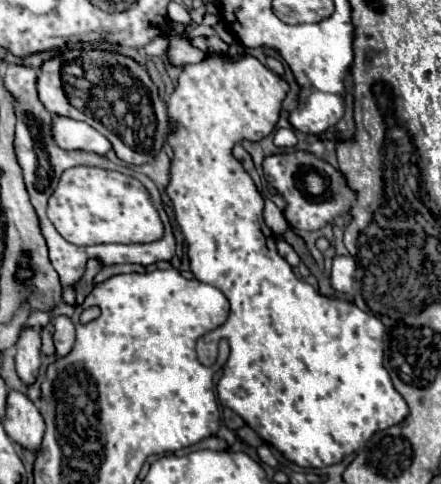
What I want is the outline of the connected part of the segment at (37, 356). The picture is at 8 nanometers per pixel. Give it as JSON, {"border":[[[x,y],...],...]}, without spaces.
{"border":[[[23,329],[17,341],[15,353],[15,367],[17,375],[25,385],[33,385],[41,365],[41,337],[35,329]]]}

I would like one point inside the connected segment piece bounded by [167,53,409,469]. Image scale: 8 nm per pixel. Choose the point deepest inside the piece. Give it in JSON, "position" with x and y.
{"position":[305,372]}

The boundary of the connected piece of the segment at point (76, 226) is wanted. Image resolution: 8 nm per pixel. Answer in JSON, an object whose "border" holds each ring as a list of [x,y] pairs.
{"border":[[[97,167],[67,169],[49,197],[47,217],[59,235],[73,245],[153,243],[163,237],[163,223],[149,191],[131,175]]]}

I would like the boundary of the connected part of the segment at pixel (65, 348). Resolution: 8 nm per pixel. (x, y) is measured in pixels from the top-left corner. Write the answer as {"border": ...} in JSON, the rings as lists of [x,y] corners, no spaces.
{"border":[[[57,317],[53,321],[55,333],[53,333],[53,343],[57,349],[57,357],[65,357],[75,343],[75,327],[69,317]]]}

